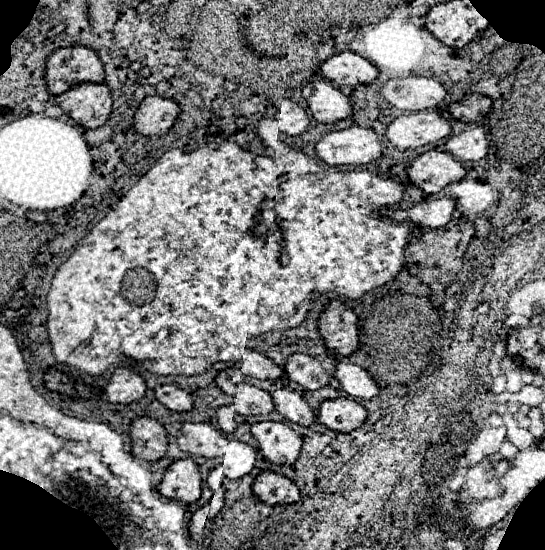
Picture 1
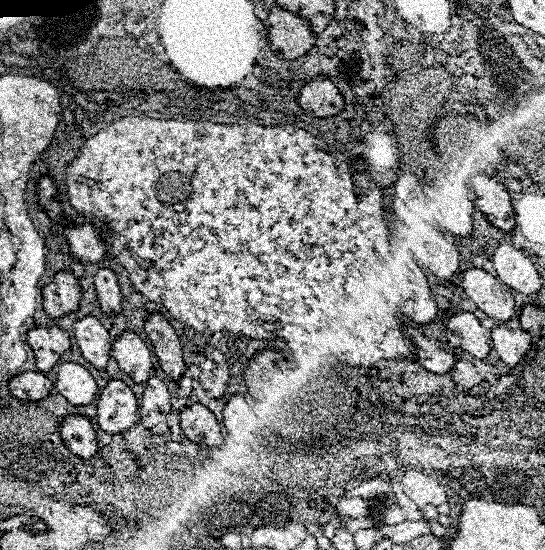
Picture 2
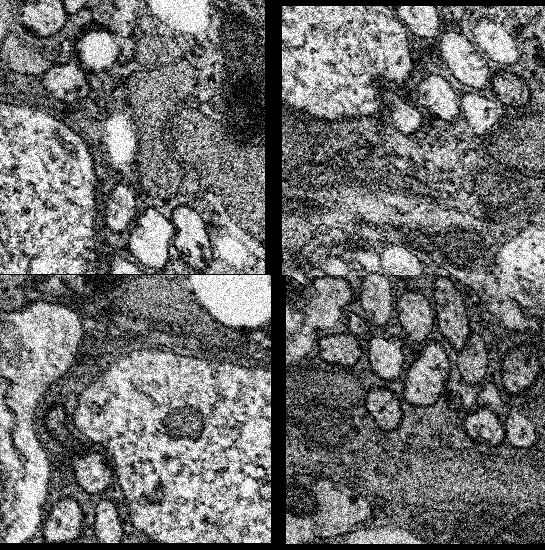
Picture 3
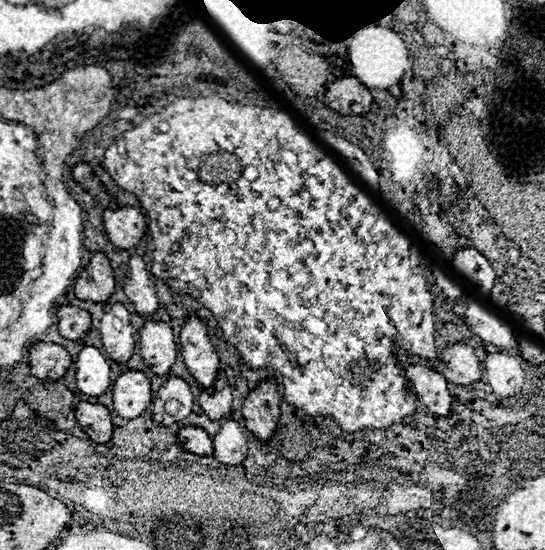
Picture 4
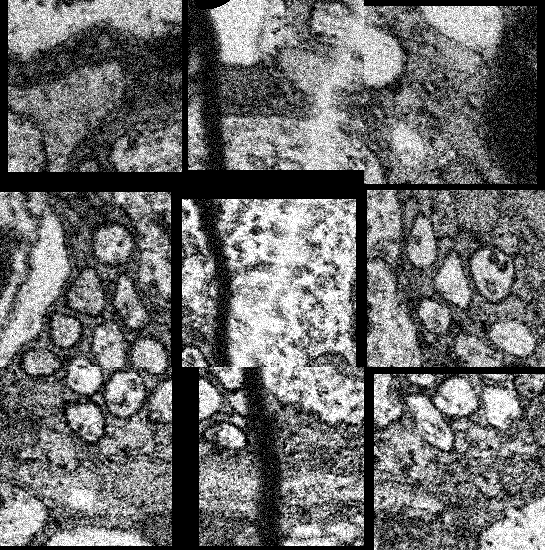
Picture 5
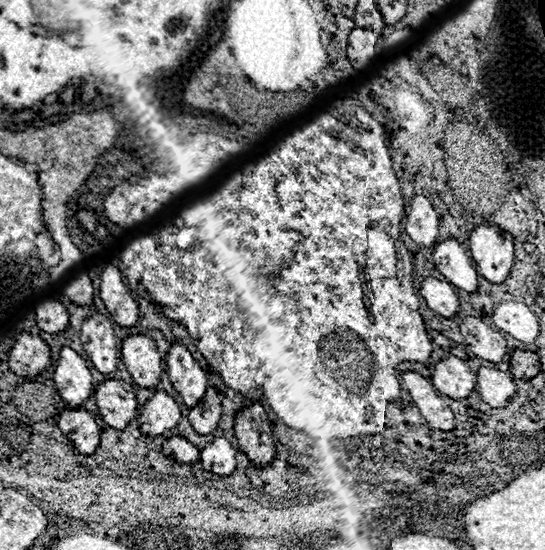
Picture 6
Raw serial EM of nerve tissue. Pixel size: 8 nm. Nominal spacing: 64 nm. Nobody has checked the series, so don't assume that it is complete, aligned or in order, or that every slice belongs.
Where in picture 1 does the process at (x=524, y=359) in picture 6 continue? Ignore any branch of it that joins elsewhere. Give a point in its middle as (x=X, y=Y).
(x=475, y=107)

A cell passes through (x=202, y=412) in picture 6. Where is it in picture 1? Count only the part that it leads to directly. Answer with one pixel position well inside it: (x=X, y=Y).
(x=300, y=368)

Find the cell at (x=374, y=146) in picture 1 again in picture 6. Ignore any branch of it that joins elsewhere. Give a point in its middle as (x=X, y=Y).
(x=440, y=296)

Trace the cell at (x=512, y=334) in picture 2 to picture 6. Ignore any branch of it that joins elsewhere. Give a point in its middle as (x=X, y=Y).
(x=496, y=389)

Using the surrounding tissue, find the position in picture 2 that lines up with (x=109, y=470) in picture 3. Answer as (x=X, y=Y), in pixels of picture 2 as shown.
(x=104, y=243)

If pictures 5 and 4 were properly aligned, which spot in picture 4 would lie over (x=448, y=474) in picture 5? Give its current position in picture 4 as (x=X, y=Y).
(x=457, y=448)

